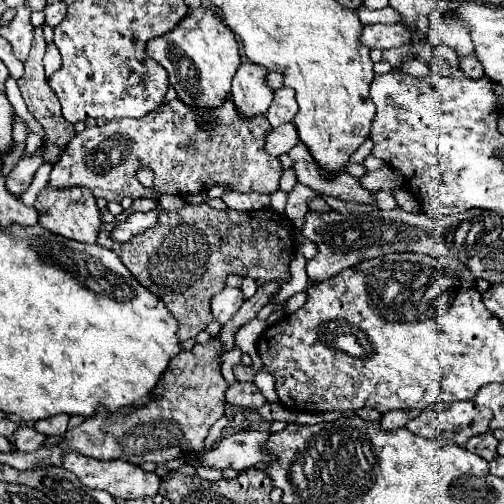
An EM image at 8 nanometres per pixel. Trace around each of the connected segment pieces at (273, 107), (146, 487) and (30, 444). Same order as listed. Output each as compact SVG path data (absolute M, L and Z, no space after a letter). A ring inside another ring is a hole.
M278 88L266 112L266 120L270 122L272 128L278 128L280 124L292 122L292 116L296 116L296 112L298 112L298 104L294 100L292 88Z
M64 456L64 466L74 472L88 488L98 488L98 490L106 490L108 494L112 494L118 502L122 500L130 500L130 498L140 498L140 496L156 496L158 494L158 484L160 484L160 476L154 472L144 472L142 468L128 464L126 460L88 460L88 456Z
M20 426L16 432L14 432L14 438L16 438L16 448L22 450L22 452L32 452L36 448L40 448L44 444L44 436L40 436L34 428L30 426Z

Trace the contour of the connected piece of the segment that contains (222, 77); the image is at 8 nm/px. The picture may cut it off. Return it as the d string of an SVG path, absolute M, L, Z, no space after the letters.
M210 8L190 10L180 28L168 32L168 36L148 42L148 54L160 62L170 76L170 86L176 90L178 98L192 108L220 108L232 94L232 78L242 64L238 42L232 30Z

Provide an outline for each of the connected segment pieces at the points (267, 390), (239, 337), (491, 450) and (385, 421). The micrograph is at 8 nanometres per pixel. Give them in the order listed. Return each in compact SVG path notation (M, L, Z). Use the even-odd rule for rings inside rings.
M256 372L254 384L260 388L260 392L264 392L264 398L268 402L278 402L278 394L274 390L274 376L268 372Z
M254 318L254 320L250 320L248 324L244 324L244 326L238 330L238 334L236 334L236 346L238 346L242 352L250 354L254 370L260 370L260 368L262 368L262 362L260 362L258 352L256 352L256 340L258 340L258 336L264 332L264 328L266 328L266 322Z
M486 432L486 434L480 434L480 436L474 436L468 444L466 444L466 450L478 454L480 458L484 460L492 460L496 456L496 446L498 446L498 440L492 436L492 432Z
M390 410L386 414L380 416L380 424L384 430L396 430L406 426L406 422L412 418L410 412L402 412L402 410Z

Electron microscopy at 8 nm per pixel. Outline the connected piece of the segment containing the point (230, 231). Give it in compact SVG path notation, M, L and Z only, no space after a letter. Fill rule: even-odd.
M150 198L134 200L134 204L124 210L116 222L102 224L98 234L98 244L116 252L122 264L134 274L134 278L158 294L174 318L180 322L178 338L188 340L196 338L210 322L210 300L214 294L224 290L228 274L248 274L258 282L288 282L290 280L290 262L294 256L296 232L294 224L270 208L238 212L238 210L214 210L208 204L184 204L178 210L160 212L158 224L130 238L128 242L114 242L110 232L118 222L128 218L134 212L156 210L156 202ZM164 282L182 282L180 286L164 288L156 284Z

